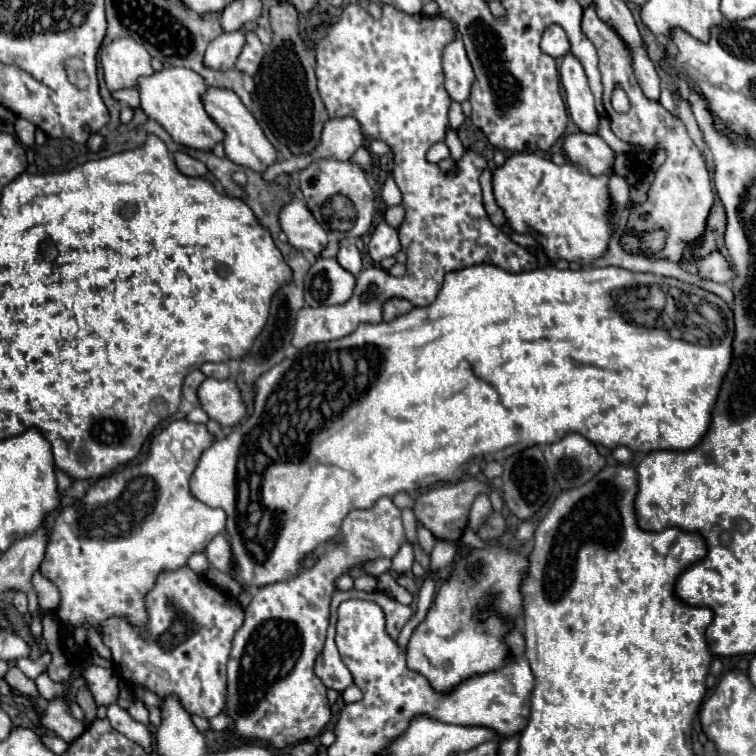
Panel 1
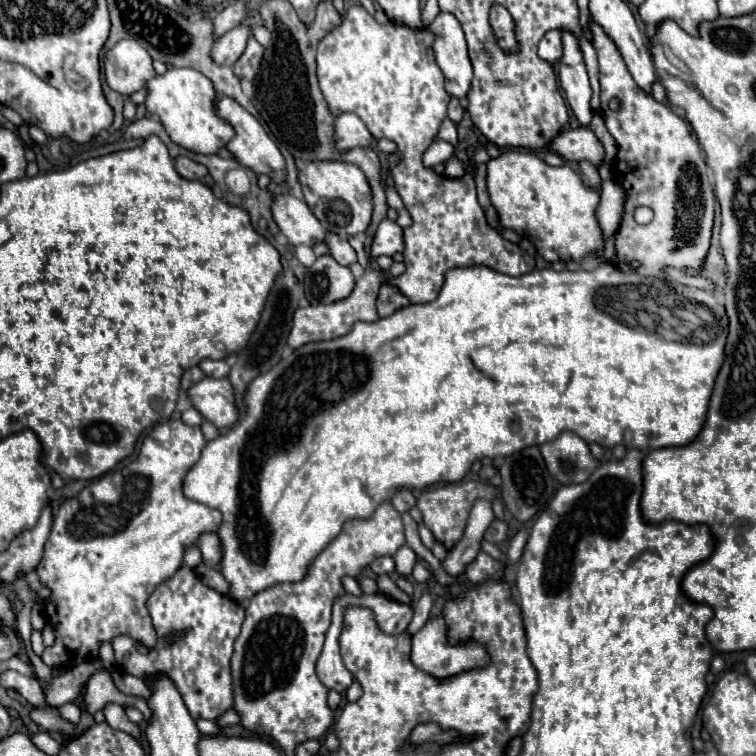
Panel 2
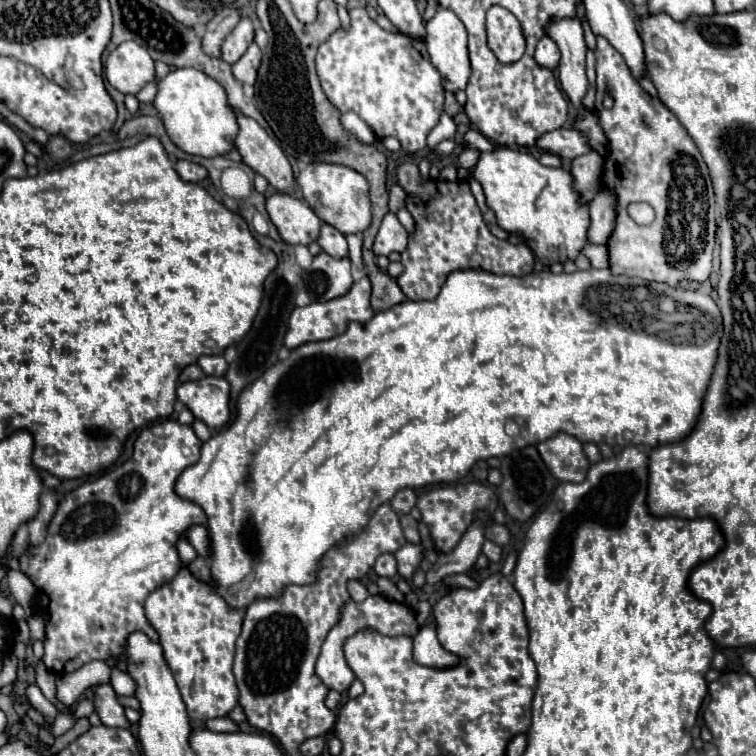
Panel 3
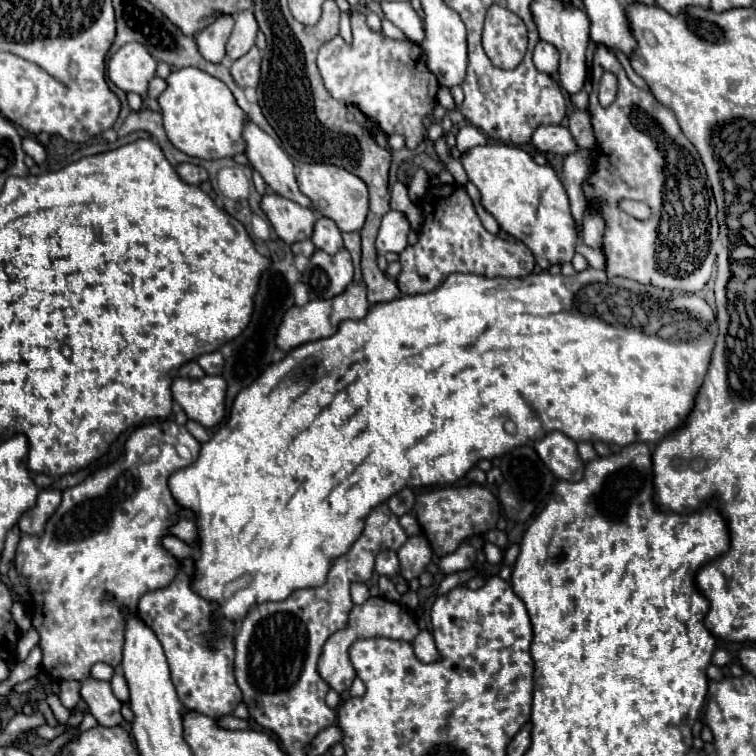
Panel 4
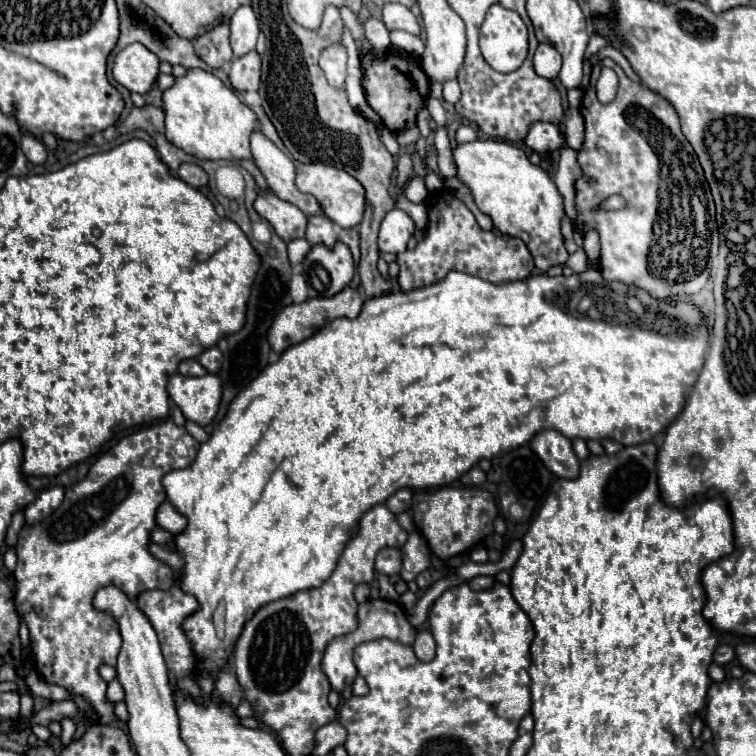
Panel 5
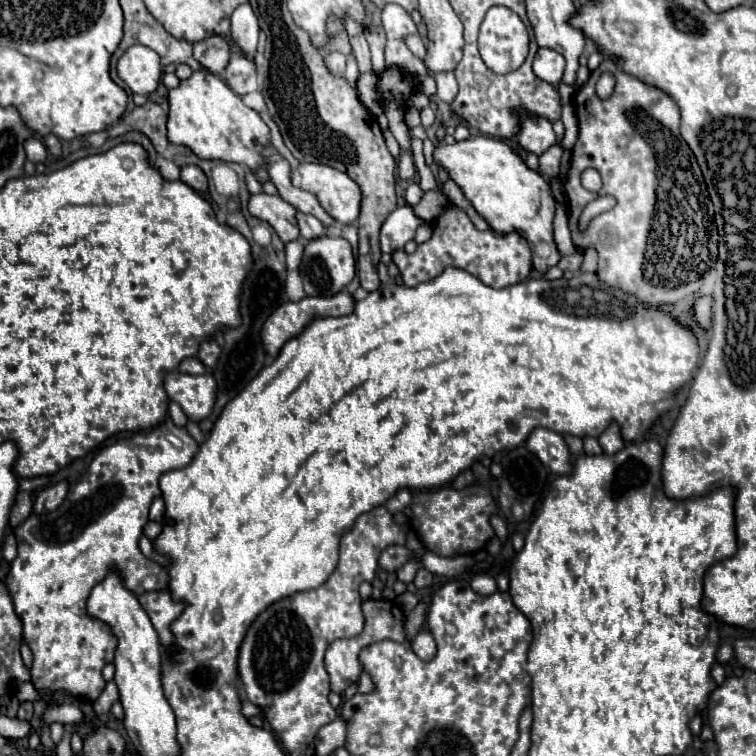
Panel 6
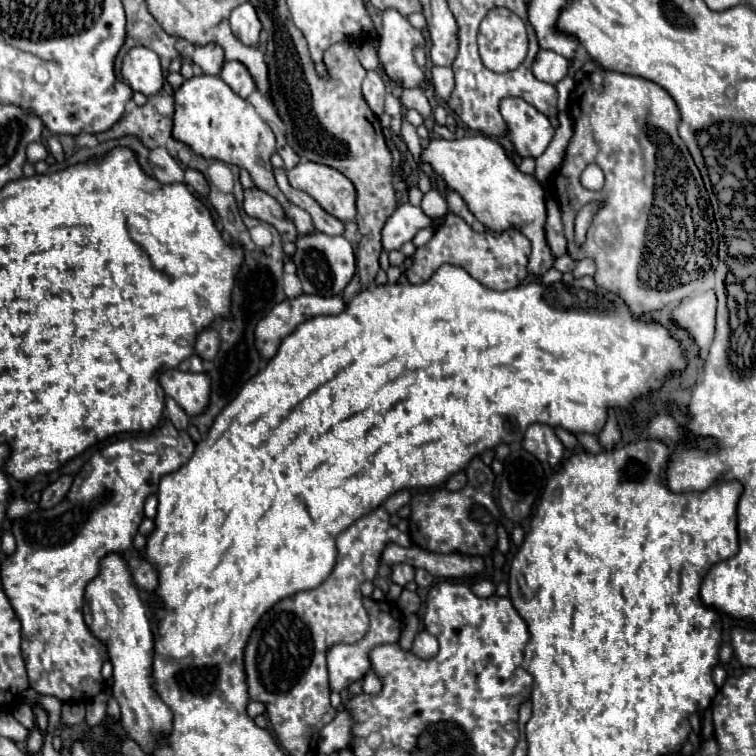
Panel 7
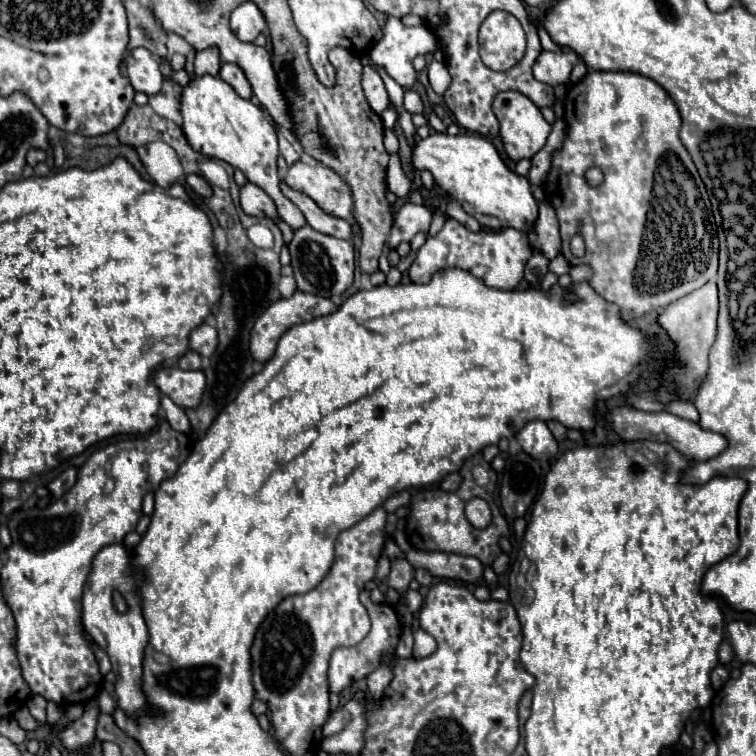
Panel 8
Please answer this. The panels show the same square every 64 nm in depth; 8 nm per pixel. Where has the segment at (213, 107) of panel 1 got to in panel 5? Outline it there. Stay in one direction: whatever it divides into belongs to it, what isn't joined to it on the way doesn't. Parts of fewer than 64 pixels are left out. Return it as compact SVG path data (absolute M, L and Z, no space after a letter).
M254 132L250 136L250 144L252 144L252 154L254 154L256 166L262 170L268 186L272 188L272 192L278 198L298 206L308 216L310 214L324 216L318 200L312 194L304 194L300 190L296 190L294 164L282 150L278 150L262 132Z

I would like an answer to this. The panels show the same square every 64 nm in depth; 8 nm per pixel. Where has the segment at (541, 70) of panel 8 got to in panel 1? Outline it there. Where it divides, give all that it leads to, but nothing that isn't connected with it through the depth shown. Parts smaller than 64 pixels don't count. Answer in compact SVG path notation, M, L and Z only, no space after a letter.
M554 24L544 32L540 48L542 48L542 52L546 52L552 58L560 58L570 50L570 42L566 38L566 32Z

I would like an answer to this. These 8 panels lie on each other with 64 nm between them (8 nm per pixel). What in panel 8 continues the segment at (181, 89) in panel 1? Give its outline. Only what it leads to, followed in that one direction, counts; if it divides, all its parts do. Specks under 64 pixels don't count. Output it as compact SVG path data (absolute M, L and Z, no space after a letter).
M202 76L202 78L194 78L182 90L180 114L184 118L182 130L196 152L228 162L230 166L242 170L248 182L258 184L274 200L278 218L284 220L292 230L298 230L300 226L306 224L298 206L292 204L280 190L280 176L276 164L280 152L278 152L276 128L272 122L264 118L260 106L240 98L232 90L232 86L220 80L218 76Z

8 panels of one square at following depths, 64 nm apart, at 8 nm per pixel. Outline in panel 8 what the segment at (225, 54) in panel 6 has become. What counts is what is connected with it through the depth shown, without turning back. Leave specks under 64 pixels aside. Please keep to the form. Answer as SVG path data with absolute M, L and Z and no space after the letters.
M208 48L202 52L196 52L196 60L194 60L194 76L218 76L220 70L220 54L216 48Z

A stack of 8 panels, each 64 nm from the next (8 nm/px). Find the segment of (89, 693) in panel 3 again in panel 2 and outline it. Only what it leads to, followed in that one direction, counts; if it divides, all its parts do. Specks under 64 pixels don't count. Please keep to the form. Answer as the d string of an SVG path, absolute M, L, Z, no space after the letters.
M110 702L110 704L106 704L106 708L104 708L102 712L104 712L104 716L106 716L106 722L108 722L112 728L122 730L122 732L128 732L128 734L132 734L134 738L138 738L138 734L140 734L138 724L134 724L134 722L130 722L130 720L126 718L122 706Z

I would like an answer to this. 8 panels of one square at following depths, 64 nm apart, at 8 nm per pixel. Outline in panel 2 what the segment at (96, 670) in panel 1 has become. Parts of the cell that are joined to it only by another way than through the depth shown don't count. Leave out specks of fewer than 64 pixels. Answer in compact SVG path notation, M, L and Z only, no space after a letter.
M100 670L100 672L96 672L96 674L90 678L90 682L88 682L86 690L84 690L84 696L82 696L82 704L84 704L84 710L86 710L86 712L94 714L94 712L102 710L108 702L116 702L116 704L120 704L120 706L138 708L138 710L144 714L144 718L150 718L150 714L152 714L152 710L146 706L146 702L144 702L142 698L122 694L122 692L114 686L110 672Z

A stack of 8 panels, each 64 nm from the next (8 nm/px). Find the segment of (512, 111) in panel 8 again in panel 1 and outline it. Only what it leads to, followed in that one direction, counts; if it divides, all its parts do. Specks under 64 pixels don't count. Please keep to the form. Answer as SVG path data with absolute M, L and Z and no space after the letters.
M574 132L564 138L562 150L572 164L582 166L592 176L600 176L612 170L614 152L608 148L608 144L598 134Z

